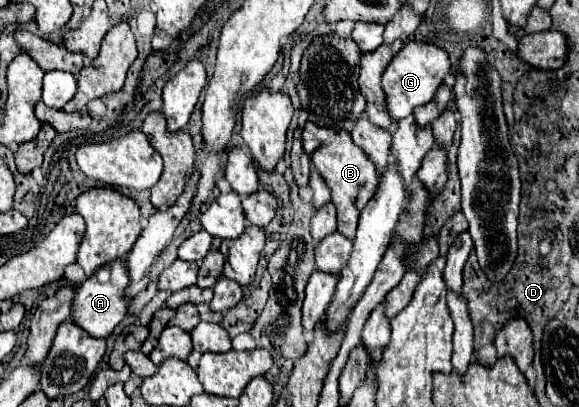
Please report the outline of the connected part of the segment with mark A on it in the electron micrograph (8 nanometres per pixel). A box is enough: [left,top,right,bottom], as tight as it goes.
[72,259,128,339]

